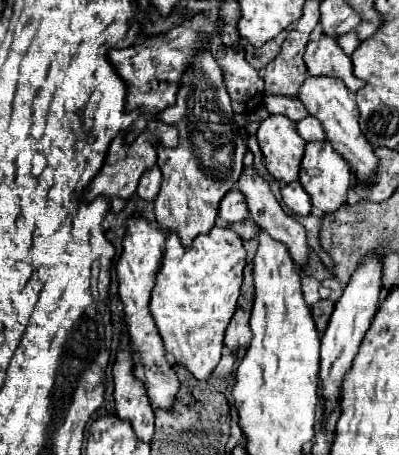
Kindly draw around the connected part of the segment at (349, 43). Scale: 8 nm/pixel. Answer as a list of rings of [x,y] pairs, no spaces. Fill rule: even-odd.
[[[347,32],[347,34],[339,36],[337,42],[339,42],[339,46],[343,46],[343,52],[345,52],[347,56],[351,56],[353,50],[359,46],[359,40],[355,38],[355,32]]]

